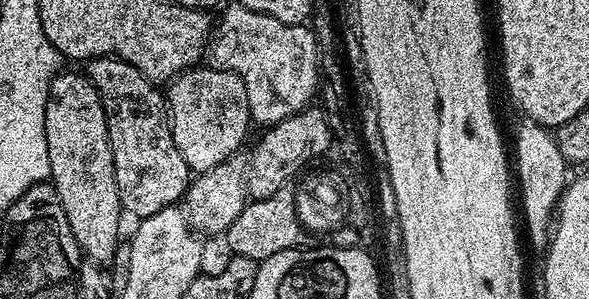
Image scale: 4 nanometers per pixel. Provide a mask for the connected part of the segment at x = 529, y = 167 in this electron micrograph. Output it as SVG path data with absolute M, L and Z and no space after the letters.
M523 123L515 133L515 153L513 149L513 173L517 178L517 197L523 200L521 221L527 224L525 237L539 248L546 250L553 232L553 218L559 208L559 200L569 184L567 177L569 162L559 150L558 140L550 128L534 123Z

